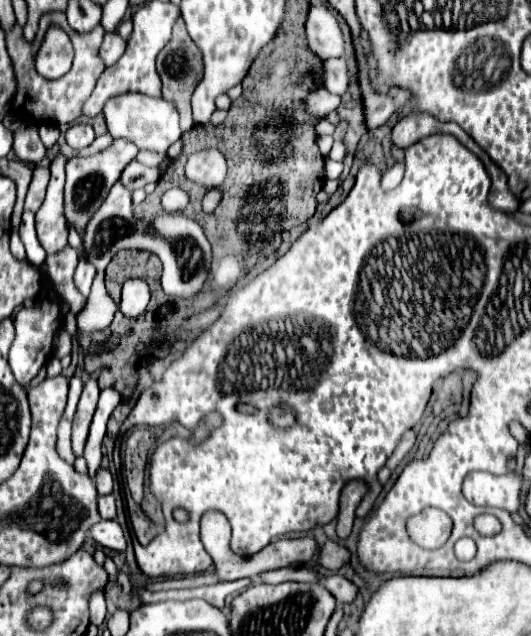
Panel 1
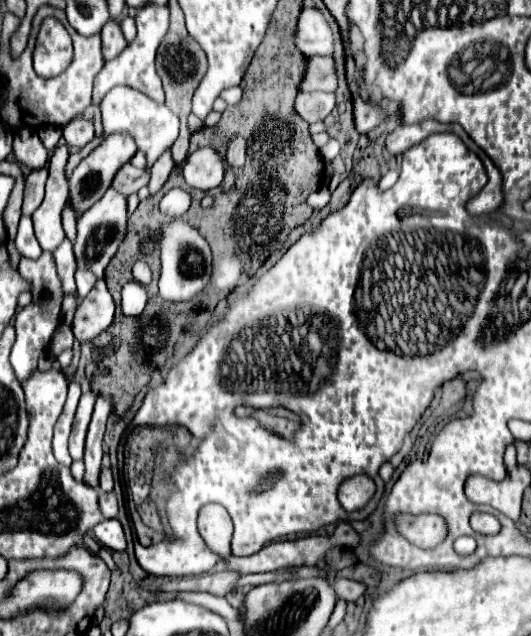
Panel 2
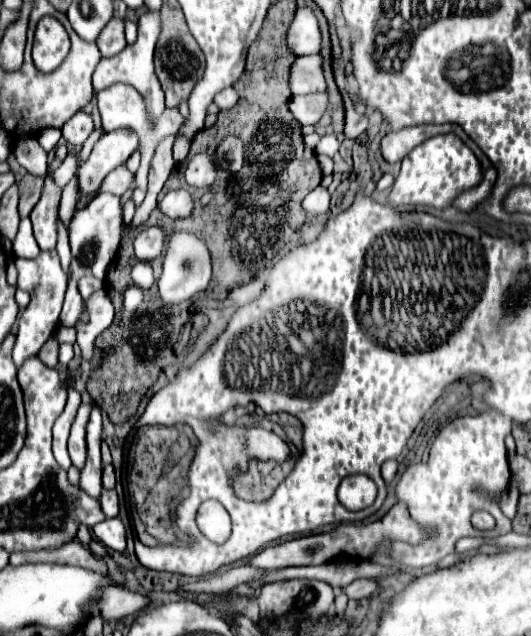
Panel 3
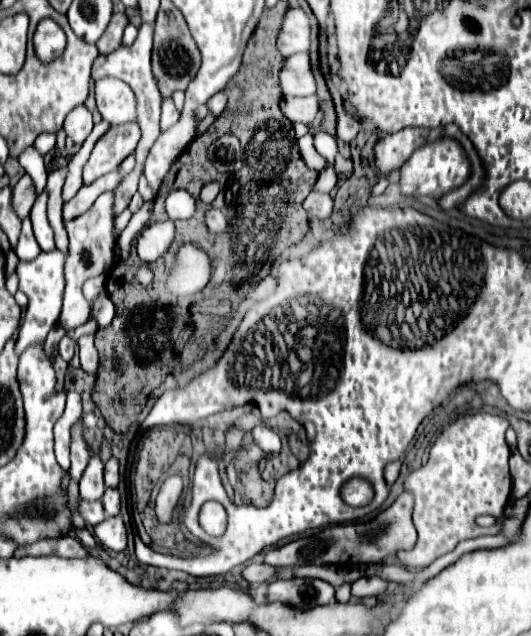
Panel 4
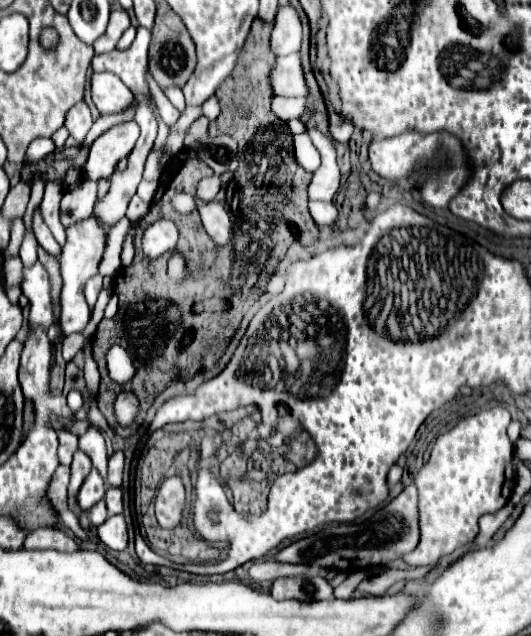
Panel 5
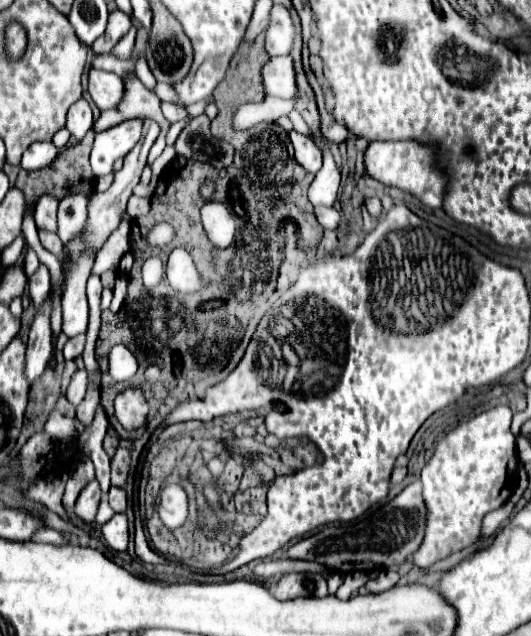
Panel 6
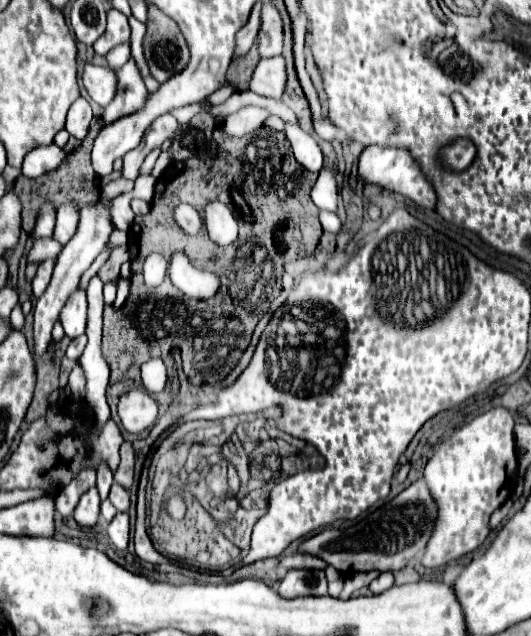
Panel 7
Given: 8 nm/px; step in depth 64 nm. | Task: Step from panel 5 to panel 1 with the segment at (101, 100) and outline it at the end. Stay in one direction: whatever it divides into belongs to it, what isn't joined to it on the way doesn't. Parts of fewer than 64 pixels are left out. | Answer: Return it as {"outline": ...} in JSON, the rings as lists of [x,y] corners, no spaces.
{"outline":[[[124,92],[120,96],[112,96],[112,100],[104,104],[104,118],[108,132],[114,138],[126,138],[134,142],[140,150],[164,154],[182,136],[182,130],[178,126],[176,106],[172,106],[164,98],[152,98],[140,92]]]}

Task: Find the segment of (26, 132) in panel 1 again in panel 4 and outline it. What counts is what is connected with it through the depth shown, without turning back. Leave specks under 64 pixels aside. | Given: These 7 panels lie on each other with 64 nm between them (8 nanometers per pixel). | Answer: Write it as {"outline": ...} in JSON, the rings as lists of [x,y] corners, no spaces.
{"outline":[[[32,146],[26,148],[18,162],[22,164],[22,168],[30,174],[30,178],[34,180],[34,188],[36,188],[36,194],[40,196],[44,192],[44,186],[46,186],[46,178],[48,178],[48,170],[46,170],[46,164],[44,164],[44,156],[38,154]]]}

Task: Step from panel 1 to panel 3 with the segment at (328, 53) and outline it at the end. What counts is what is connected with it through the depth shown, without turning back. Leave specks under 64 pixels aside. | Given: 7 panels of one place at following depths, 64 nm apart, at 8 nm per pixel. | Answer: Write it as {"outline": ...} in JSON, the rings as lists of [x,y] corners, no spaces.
{"outline":[[[300,2],[286,36],[288,50],[296,56],[320,52],[320,30],[316,16]]]}

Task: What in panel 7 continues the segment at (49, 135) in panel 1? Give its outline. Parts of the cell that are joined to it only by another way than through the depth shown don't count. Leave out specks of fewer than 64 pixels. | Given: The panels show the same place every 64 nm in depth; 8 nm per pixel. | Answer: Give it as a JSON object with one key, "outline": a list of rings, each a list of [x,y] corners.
{"outline":[[[56,144],[34,148],[24,158],[22,174],[36,178],[36,176],[42,176],[44,172],[54,172],[64,162],[64,156],[68,156],[68,152],[64,148],[58,148]]]}

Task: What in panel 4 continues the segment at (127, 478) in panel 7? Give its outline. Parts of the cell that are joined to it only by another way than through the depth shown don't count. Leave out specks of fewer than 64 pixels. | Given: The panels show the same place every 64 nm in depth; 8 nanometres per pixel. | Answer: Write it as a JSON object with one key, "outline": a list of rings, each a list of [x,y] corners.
{"outline":[[[114,456],[104,464],[104,482],[108,488],[116,488],[120,482],[120,464]]]}

